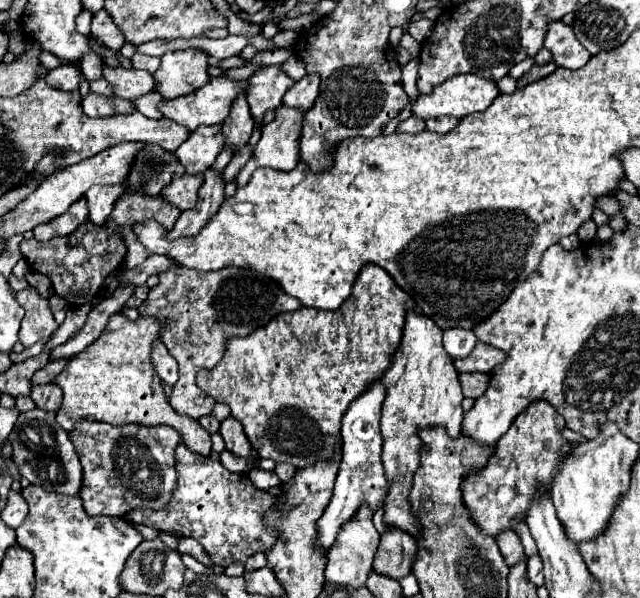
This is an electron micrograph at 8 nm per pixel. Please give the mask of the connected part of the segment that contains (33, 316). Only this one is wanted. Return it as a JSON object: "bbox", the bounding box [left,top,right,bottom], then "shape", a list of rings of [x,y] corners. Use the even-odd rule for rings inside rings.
{"bbox":[16,287,58,347],"shape":[[[34,287],[18,291],[16,299],[26,309],[20,327],[20,343],[24,347],[32,347],[36,341],[50,337],[58,329],[58,323],[54,321],[52,311],[48,307],[48,299],[40,297],[40,293]]]}

